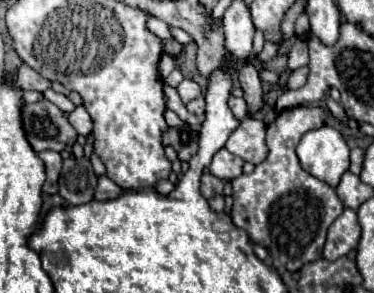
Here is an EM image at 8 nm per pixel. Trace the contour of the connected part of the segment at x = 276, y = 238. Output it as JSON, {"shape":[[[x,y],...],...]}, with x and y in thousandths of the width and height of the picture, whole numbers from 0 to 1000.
{"shape":[[[797,358],[759,372],[711,433],[717,536],[690,556],[674,590],[642,597],[620,618],[620,761],[663,788],[668,816],[711,843],[738,898],[770,925],[797,925],[813,898],[861,877],[877,775],[920,720],[920,693],[909,693],[898,645],[840,597],[824,597],[791,536],[791,495],[802,468],[850,433],[850,399],[856,365]]]}

